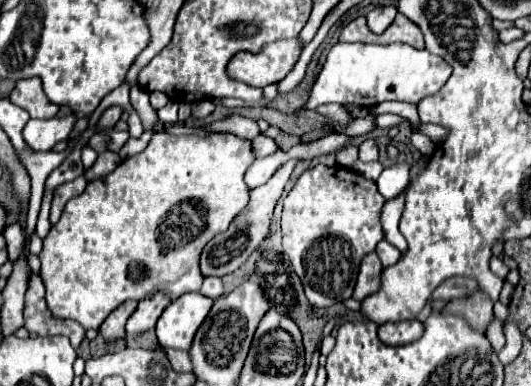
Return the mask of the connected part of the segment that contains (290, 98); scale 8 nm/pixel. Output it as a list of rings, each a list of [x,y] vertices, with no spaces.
[[[323,44],[315,52],[311,62],[307,68],[307,74],[303,81],[297,85],[290,93],[278,95],[271,103],[271,107],[281,111],[282,113],[294,113],[303,107],[310,96],[310,91],[315,83],[316,75],[314,69],[317,66],[318,59],[321,55]]]

